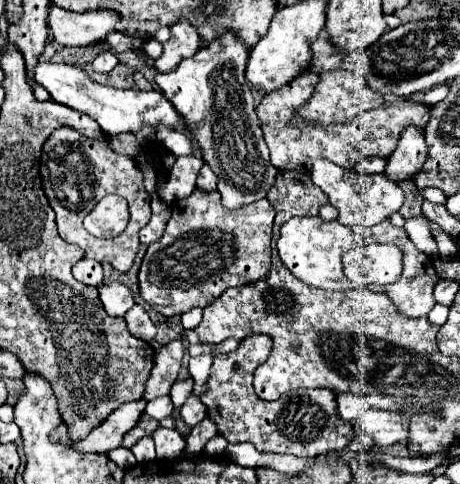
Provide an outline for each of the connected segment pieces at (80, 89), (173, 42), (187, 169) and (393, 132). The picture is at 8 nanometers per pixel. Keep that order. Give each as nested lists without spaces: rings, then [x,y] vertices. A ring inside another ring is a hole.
[[[38,63],[34,67],[34,81],[40,83],[56,103],[76,109],[92,117],[106,135],[134,133],[142,123],[150,123],[154,129],[164,123],[170,129],[184,129],[184,119],[176,113],[174,105],[160,91],[122,91],[92,81],[80,67],[66,63]]]
[[[176,23],[170,31],[172,37],[162,43],[162,55],[154,61],[154,69],[160,73],[174,71],[182,59],[192,57],[200,49],[200,37],[190,23]]]
[[[186,155],[186,157],[176,157],[174,167],[170,169],[170,183],[166,183],[160,189],[160,197],[166,203],[172,203],[172,199],[186,199],[196,185],[196,177],[204,161],[196,155]]]
[[[306,71],[306,75],[296,77],[288,87],[280,87],[280,91],[272,91],[272,95],[266,95],[260,105],[256,107],[256,113],[260,115],[264,139],[270,149],[270,161],[280,171],[308,171],[310,161],[322,157],[328,159],[344,169],[352,169],[360,159],[364,157],[390,157],[396,149],[396,143],[400,139],[400,131],[408,125],[426,127],[430,119],[430,107],[416,103],[416,101],[404,101],[400,99],[394,105],[384,105],[380,109],[372,109],[348,123],[342,125],[314,125],[304,123],[294,127],[294,101],[308,101],[312,97],[312,91],[318,83],[318,75],[312,71]]]

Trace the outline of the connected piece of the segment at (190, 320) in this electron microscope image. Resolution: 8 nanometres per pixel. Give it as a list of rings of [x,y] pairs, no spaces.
[[[198,307],[181,315],[181,323],[184,325],[184,329],[188,329],[188,331],[196,329],[196,325],[200,325],[200,321],[202,321],[202,309],[198,309]]]

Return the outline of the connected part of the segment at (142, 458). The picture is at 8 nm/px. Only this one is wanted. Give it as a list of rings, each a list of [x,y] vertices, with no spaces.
[[[145,436],[139,440],[131,448],[131,451],[139,463],[156,460],[155,445],[151,436]]]

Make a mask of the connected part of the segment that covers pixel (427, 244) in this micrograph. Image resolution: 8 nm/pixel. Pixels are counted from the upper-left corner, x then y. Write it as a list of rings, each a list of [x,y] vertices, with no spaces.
[[[423,214],[406,220],[404,229],[416,248],[428,256],[437,255],[438,247],[428,225],[428,218]]]

